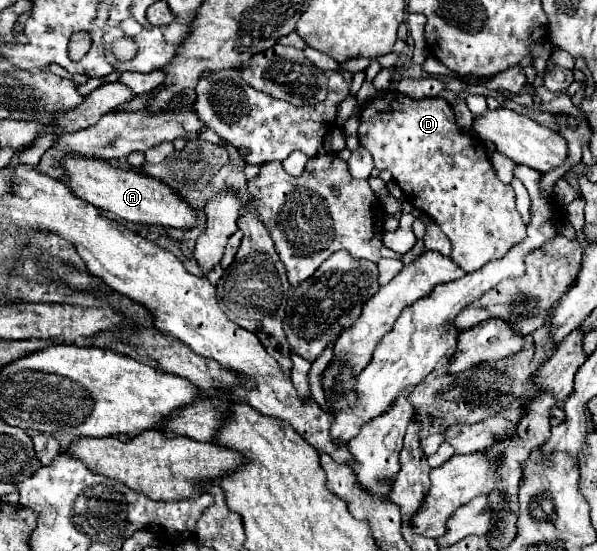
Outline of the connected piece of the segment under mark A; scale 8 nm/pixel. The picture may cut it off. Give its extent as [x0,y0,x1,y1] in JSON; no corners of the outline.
[62,158,198,228]

